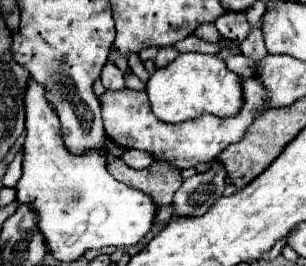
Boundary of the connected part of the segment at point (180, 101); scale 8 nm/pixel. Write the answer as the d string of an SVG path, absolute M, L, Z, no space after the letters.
M179 54L169 66L155 70L147 82L147 96L155 116L169 124L193 120L201 114L233 116L239 112L243 100L239 76L227 70L223 60L209 54Z

